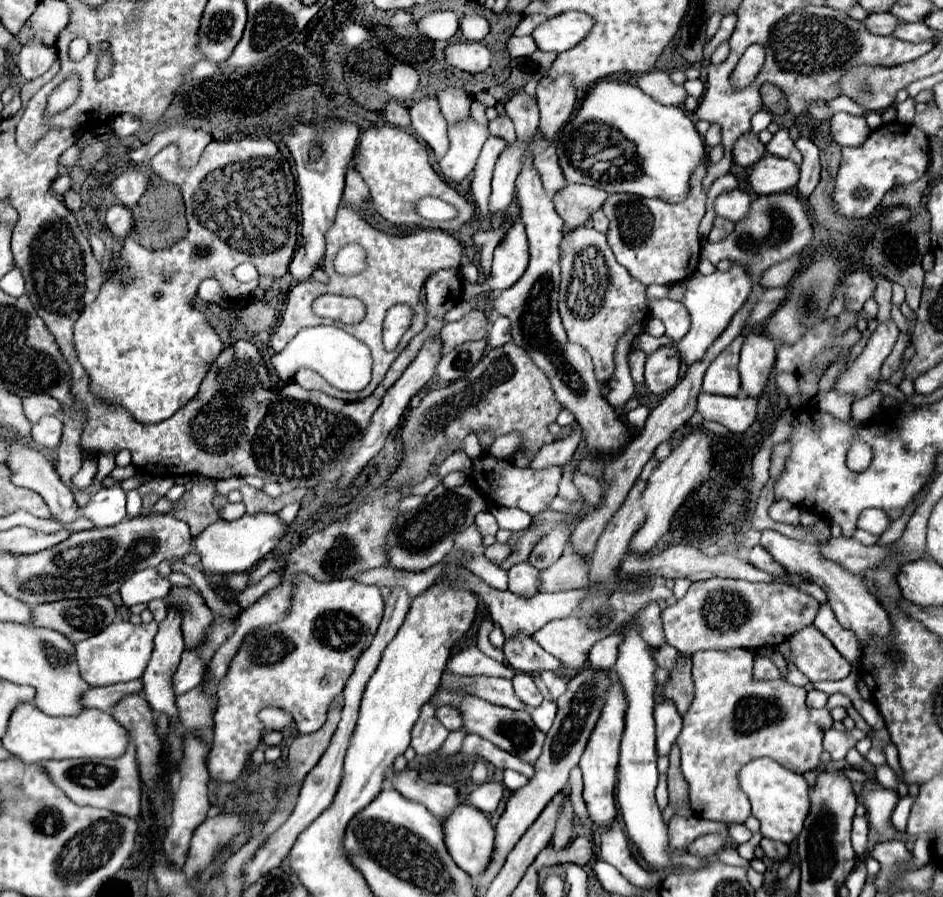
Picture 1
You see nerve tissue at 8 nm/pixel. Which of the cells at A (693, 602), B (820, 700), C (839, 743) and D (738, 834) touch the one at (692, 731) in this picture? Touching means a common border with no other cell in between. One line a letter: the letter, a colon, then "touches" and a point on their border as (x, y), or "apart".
A: touches (724, 650)
B: touches (808, 705)
C: touches (823, 737)
D: touches (736, 822)

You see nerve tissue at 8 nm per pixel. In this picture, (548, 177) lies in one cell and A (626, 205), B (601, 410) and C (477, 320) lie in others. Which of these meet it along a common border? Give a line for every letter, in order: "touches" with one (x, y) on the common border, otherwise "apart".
A: apart
B: touches (537, 171)
C: apart

